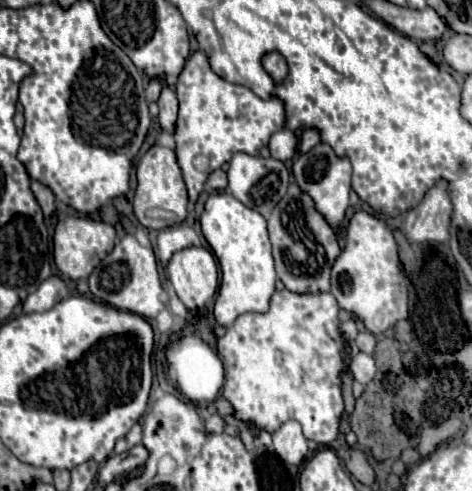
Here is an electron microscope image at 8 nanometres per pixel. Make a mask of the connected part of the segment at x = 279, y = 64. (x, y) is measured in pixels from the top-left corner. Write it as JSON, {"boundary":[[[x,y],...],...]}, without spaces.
{"boundary":[[[271,52],[271,54],[265,54],[263,58],[263,66],[267,72],[271,72],[273,80],[281,82],[285,76],[287,76],[287,64],[285,64],[285,58],[277,52]]]}

